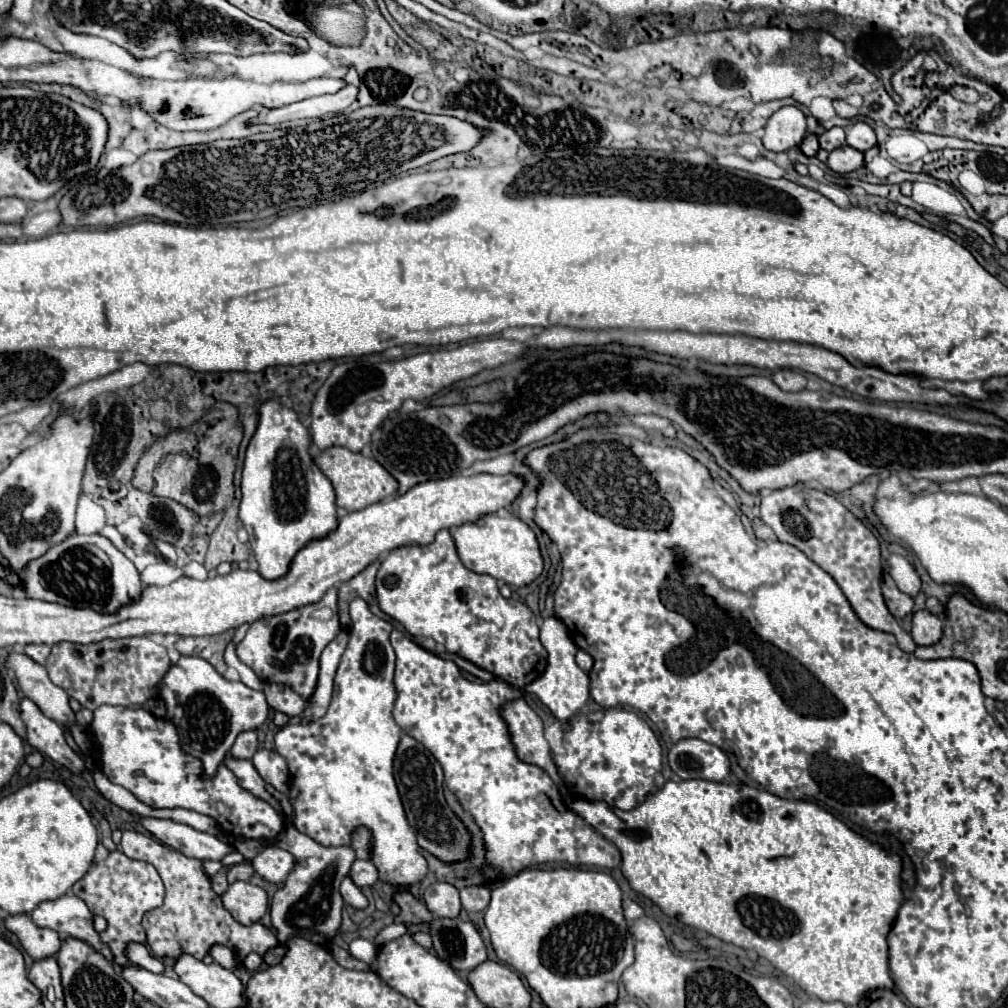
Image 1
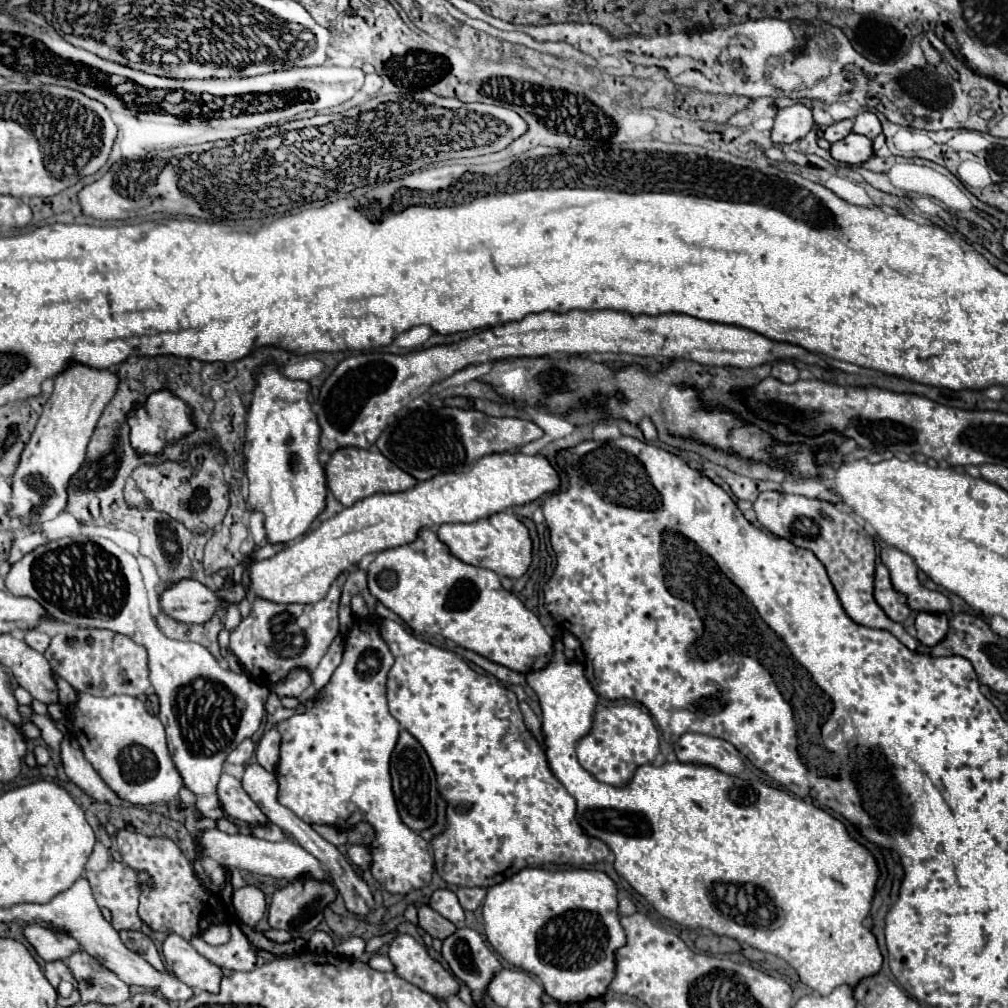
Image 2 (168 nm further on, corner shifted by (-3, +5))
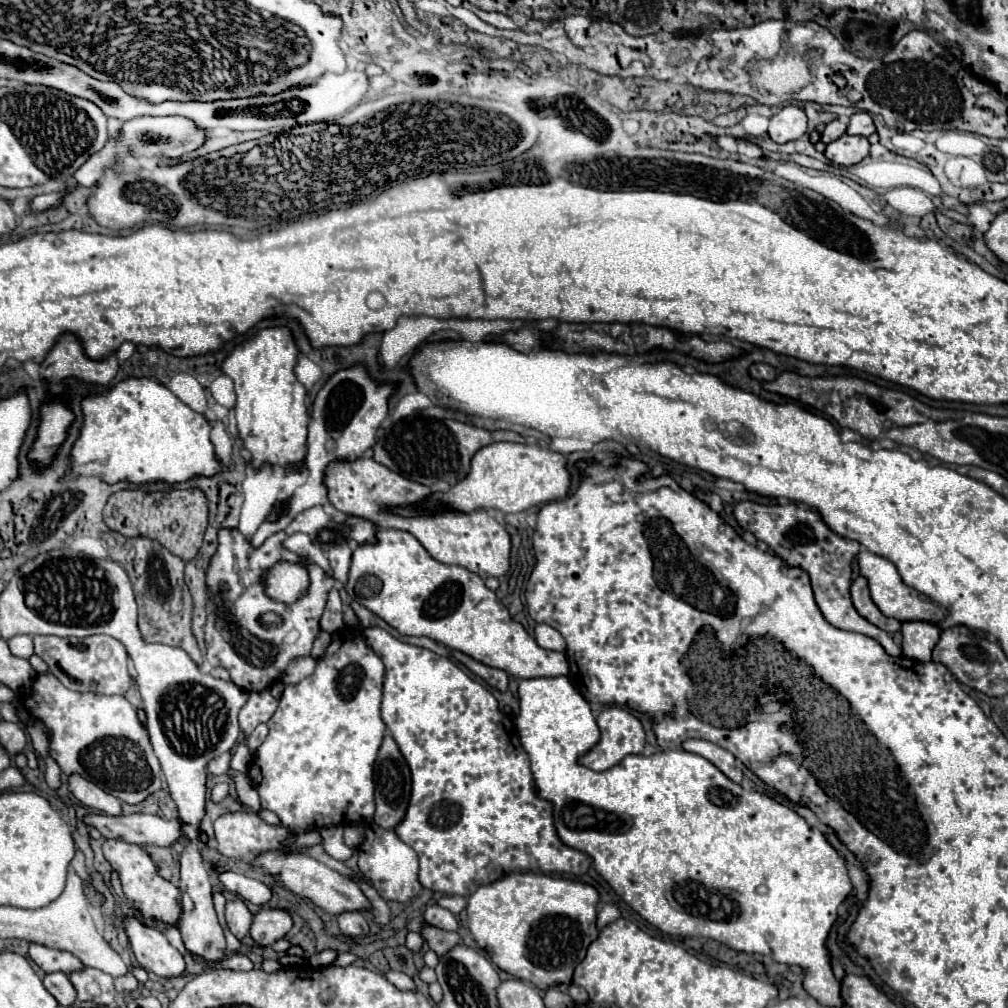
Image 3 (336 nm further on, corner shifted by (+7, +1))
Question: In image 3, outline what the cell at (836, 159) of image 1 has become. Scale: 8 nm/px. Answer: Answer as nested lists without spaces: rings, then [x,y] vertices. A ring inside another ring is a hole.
[[[843,134],[839,140],[827,144],[825,156],[837,166],[853,166],[869,156],[869,142],[863,136]]]

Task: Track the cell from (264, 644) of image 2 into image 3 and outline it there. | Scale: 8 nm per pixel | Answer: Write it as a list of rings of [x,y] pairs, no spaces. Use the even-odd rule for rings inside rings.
[[[321,506],[307,508],[299,512],[285,530],[269,536],[257,550],[251,548],[251,544],[239,534],[239,530],[219,530],[219,548],[211,558],[211,566],[207,570],[207,584],[211,588],[211,598],[215,598],[215,608],[209,610],[205,624],[205,644],[207,644],[205,658],[211,666],[227,668],[231,680],[239,688],[247,692],[265,690],[283,676],[291,660],[311,654],[313,642],[321,630],[319,620],[325,610],[327,594],[333,588],[335,580],[327,576],[325,570],[319,568],[315,562],[303,560],[297,554],[287,552],[281,546],[281,542],[295,532],[315,536],[321,528],[327,528],[329,524],[331,518],[323,512]],[[279,560],[289,562],[303,560],[311,576],[309,592],[293,604],[269,600],[263,592],[261,574]],[[287,636],[293,636],[293,642],[287,640]]]

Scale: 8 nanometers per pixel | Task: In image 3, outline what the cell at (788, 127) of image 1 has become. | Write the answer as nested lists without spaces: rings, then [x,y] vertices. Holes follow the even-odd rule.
[[[785,106],[769,122],[769,138],[777,144],[785,144],[801,138],[807,132],[807,116],[803,108]]]

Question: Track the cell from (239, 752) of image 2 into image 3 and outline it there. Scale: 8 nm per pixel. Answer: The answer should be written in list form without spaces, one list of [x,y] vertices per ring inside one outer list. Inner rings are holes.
[[[225,752],[225,754],[217,756],[217,758],[213,758],[213,760],[209,762],[207,770],[209,770],[211,774],[225,774],[225,772],[229,770],[229,762],[231,762],[231,752]]]

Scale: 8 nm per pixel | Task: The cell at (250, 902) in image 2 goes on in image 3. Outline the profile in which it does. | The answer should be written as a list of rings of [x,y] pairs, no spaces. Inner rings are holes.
[[[235,898],[235,900],[227,902],[227,908],[225,908],[225,920],[227,920],[229,930],[231,930],[239,940],[243,940],[243,938],[249,934],[253,916],[251,916],[249,908],[245,906],[245,902],[243,902],[241,898]]]

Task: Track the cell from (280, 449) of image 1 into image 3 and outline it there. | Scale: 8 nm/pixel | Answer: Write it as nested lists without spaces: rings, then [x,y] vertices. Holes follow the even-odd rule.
[[[267,328],[255,338],[235,346],[221,366],[221,370],[235,382],[237,430],[243,446],[253,456],[251,466],[257,472],[263,466],[303,468],[309,416],[305,408],[305,386],[293,374],[295,360],[297,348],[289,328]]]

